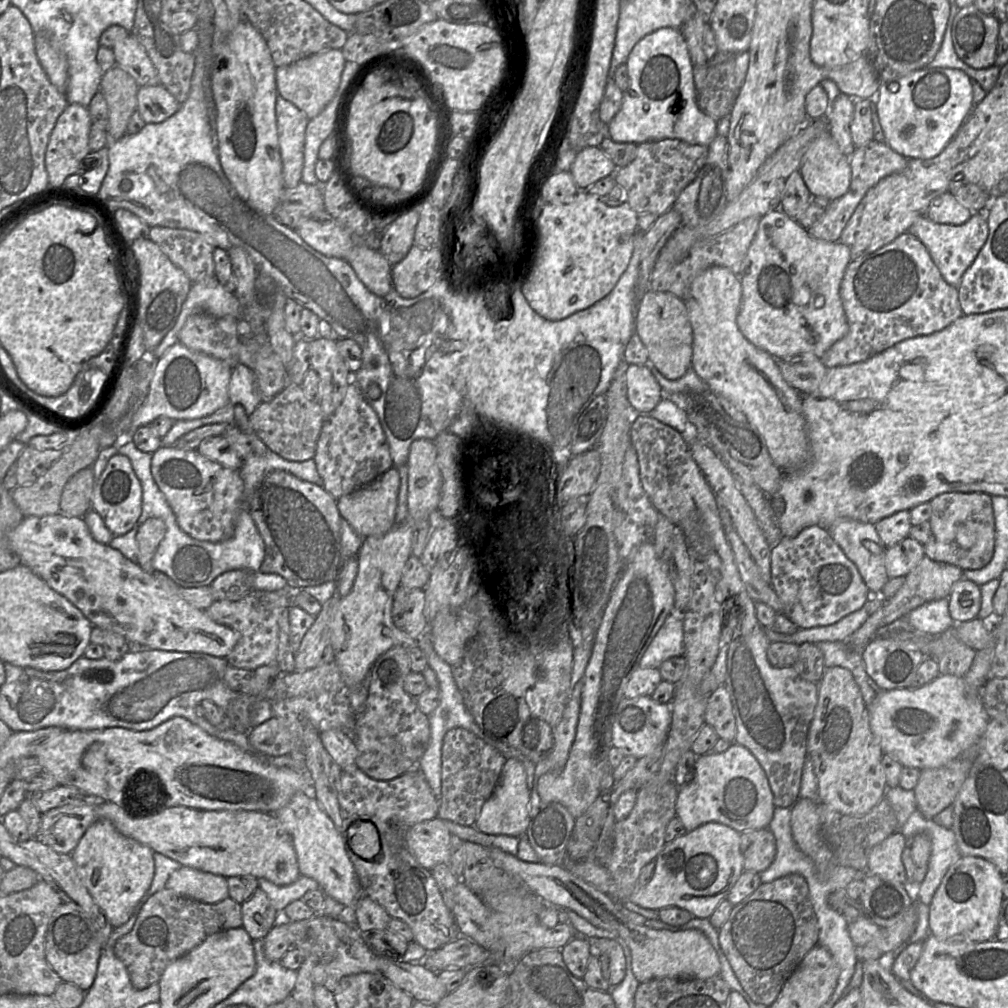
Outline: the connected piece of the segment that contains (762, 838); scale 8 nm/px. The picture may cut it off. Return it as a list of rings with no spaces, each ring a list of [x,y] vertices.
[[[769,829],[747,831],[740,834],[741,840],[744,840],[744,843],[740,844],[744,870],[757,873],[766,870],[776,855],[776,840],[774,834]]]

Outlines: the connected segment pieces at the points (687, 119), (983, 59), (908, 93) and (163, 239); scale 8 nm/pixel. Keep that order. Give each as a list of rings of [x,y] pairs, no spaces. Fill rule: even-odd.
[[[664,27],[643,37],[632,49],[626,62],[629,85],[623,91],[619,111],[607,124],[607,135],[615,142],[641,144],[662,139],[678,139],[708,147],[717,136],[717,121],[700,110],[696,102],[693,63],[680,29]]]
[[[974,4],[958,10],[952,24],[952,40],[957,56],[974,69],[995,65],[1000,21],[986,15]]]
[[[921,68],[897,80],[900,88],[895,93],[882,83],[875,96],[875,108],[883,129],[885,141],[907,159],[930,159],[937,156],[963,125],[975,104],[971,78],[962,70],[953,68]]]
[[[154,226],[150,228],[149,239],[161,248],[174,265],[184,271],[192,283],[215,276],[213,260],[215,247],[211,241],[200,233],[187,229]]]

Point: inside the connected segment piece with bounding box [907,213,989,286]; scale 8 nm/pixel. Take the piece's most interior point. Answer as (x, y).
(953, 248)

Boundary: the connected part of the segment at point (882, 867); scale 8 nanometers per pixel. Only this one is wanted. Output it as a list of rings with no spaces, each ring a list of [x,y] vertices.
[[[900,831],[888,836],[873,847],[867,864],[867,872],[892,883],[908,884],[902,862],[907,840]]]

